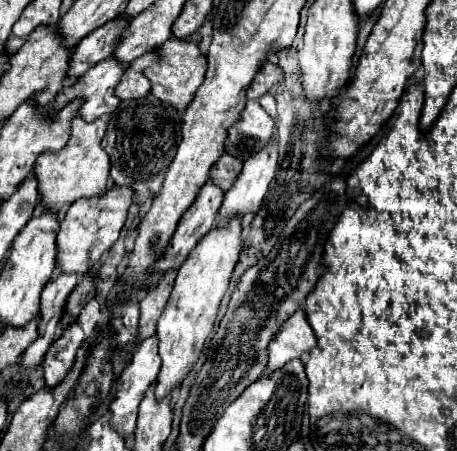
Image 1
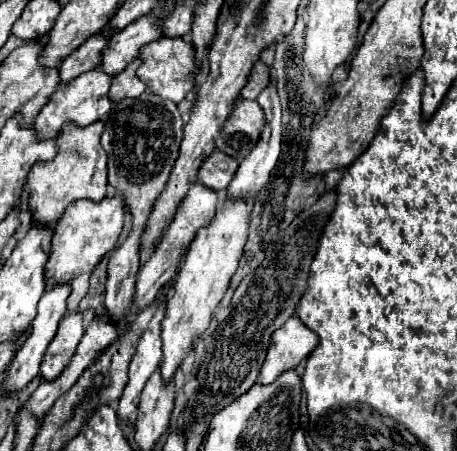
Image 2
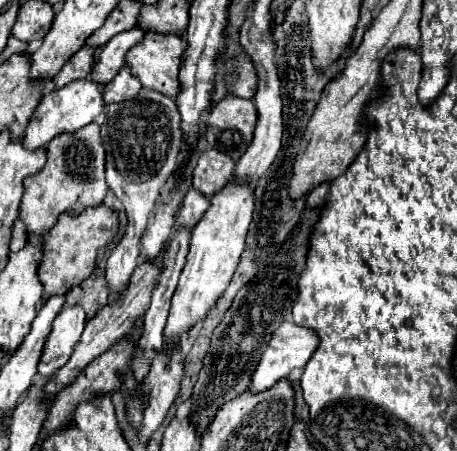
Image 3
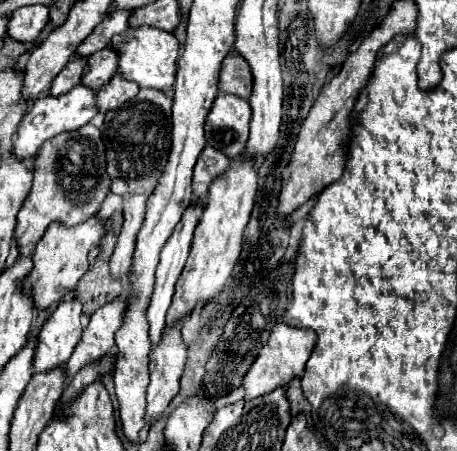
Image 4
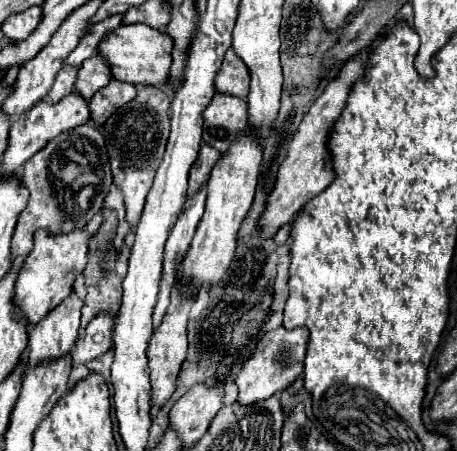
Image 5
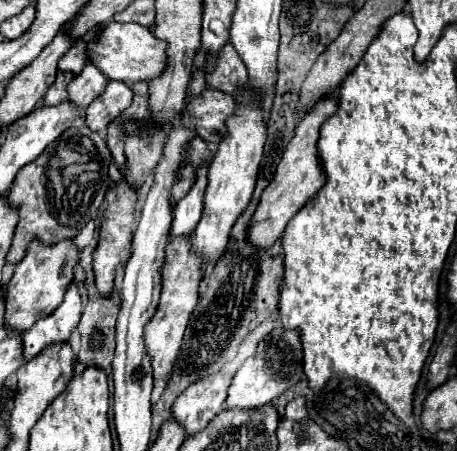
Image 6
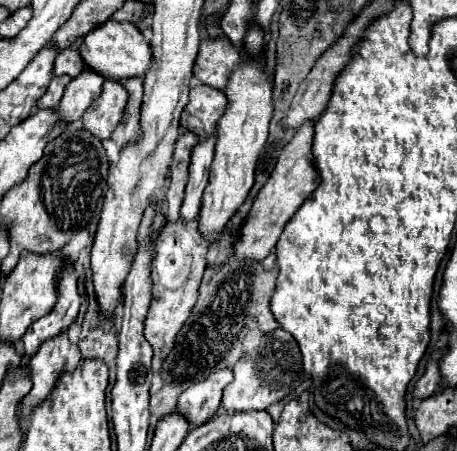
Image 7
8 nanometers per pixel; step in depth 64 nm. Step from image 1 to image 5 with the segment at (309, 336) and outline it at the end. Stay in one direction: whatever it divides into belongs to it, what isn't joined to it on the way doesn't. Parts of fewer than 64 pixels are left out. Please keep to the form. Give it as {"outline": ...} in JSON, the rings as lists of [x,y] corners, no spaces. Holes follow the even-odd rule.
{"outline":[[[280,326],[272,332],[266,332],[262,342],[256,348],[252,360],[248,360],[236,376],[236,384],[240,388],[238,402],[252,404],[256,400],[266,400],[272,394],[288,388],[304,370],[306,348],[308,348],[308,330],[306,328],[288,330],[288,328]]]}

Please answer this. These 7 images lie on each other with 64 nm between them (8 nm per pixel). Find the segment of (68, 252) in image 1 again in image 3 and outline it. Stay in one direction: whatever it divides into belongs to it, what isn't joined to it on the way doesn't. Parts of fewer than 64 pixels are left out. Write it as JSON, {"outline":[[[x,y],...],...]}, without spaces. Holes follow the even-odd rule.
{"outline":[[[108,206],[86,208],[76,216],[60,216],[46,236],[44,258],[40,262],[40,282],[44,286],[44,298],[54,294],[66,294],[72,284],[88,278],[96,268],[96,256],[100,248],[106,248],[118,236],[118,212]]]}

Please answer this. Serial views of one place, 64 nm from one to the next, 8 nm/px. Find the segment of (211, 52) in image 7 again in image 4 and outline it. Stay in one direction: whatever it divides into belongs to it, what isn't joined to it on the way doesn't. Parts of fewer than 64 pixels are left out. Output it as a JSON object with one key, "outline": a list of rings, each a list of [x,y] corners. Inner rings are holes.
{"outline":[[[232,52],[224,58],[218,88],[240,98],[248,98],[252,94],[252,72],[248,68],[248,62],[240,54]]]}

